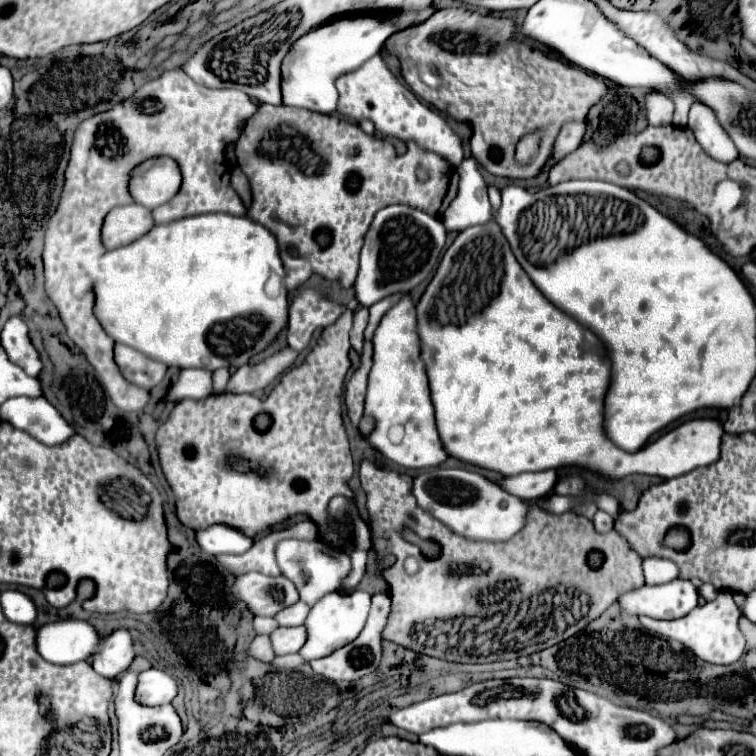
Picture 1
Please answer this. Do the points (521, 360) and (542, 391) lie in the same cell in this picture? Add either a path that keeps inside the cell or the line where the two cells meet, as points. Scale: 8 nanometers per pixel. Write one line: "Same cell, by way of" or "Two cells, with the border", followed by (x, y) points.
Same cell, by way of (526, 382)

